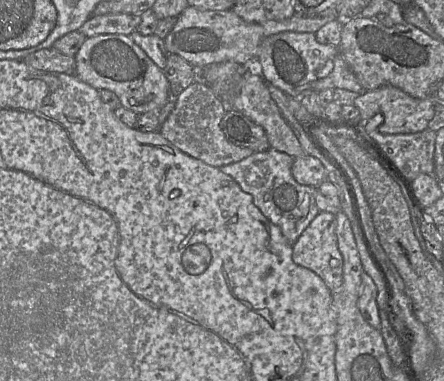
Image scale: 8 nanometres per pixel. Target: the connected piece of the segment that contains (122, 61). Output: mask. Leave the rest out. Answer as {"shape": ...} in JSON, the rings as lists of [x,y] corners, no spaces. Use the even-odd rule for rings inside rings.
{"shape":[[[100,34],[85,39],[74,56],[74,75],[98,90],[115,93],[121,106],[141,114],[161,109],[171,97],[164,72],[147,54],[124,34]]]}

